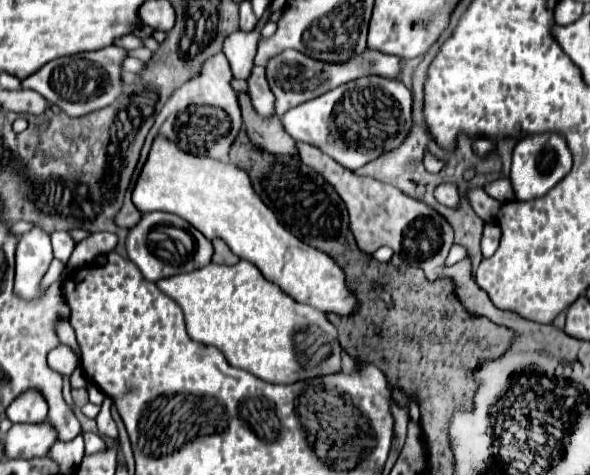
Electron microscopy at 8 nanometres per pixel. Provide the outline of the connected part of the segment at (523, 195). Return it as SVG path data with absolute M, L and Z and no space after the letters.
M537 133L537 135L525 135L519 139L513 151L513 193L519 201L529 201L543 197L553 185L557 185L567 173L571 171L571 151L567 147L567 141L559 133Z

